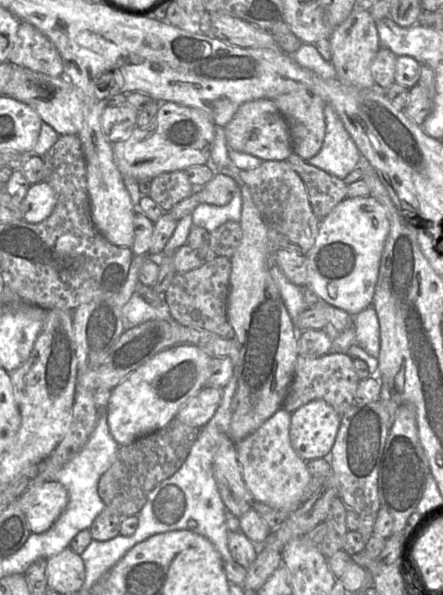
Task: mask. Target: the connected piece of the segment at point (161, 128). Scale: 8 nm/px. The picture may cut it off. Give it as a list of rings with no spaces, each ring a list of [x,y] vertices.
[[[164,102],[159,105],[155,118],[148,126],[135,127],[128,138],[113,143],[114,160],[124,178],[153,179],[164,172],[208,163],[214,135],[215,125],[204,111]]]

